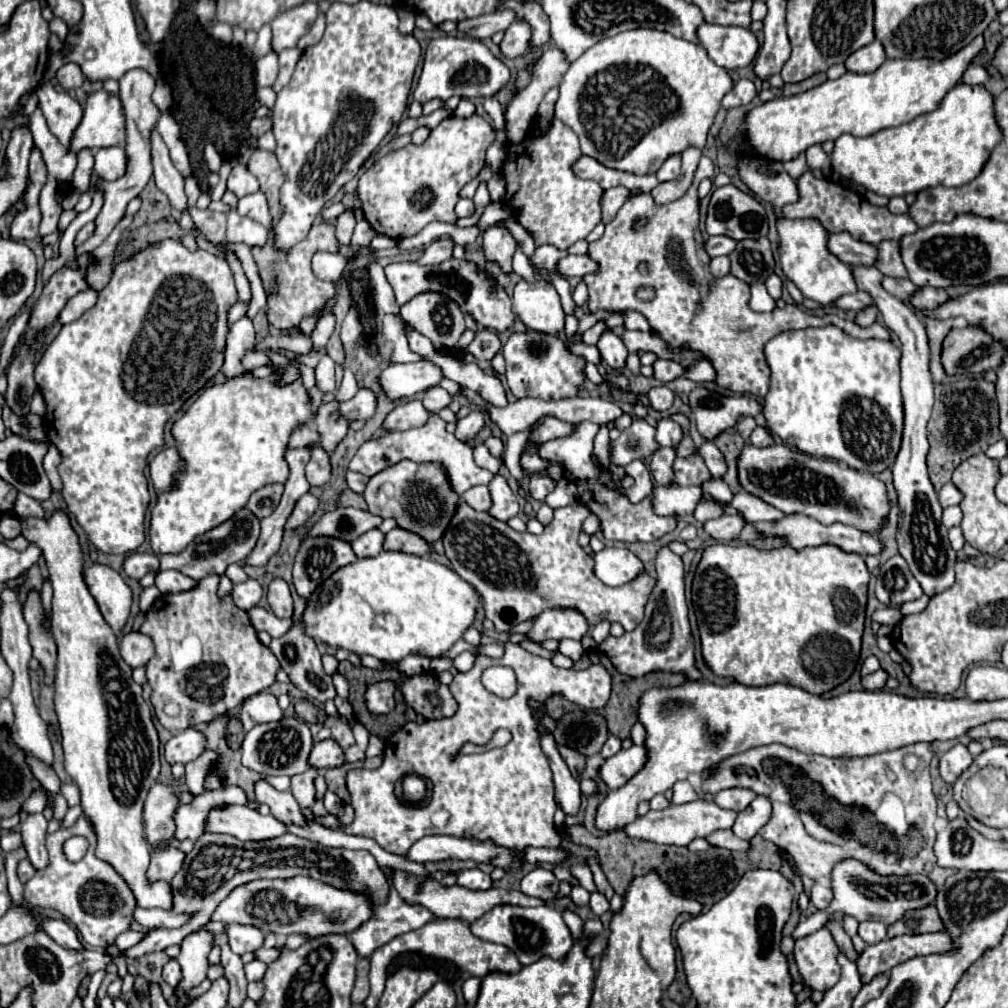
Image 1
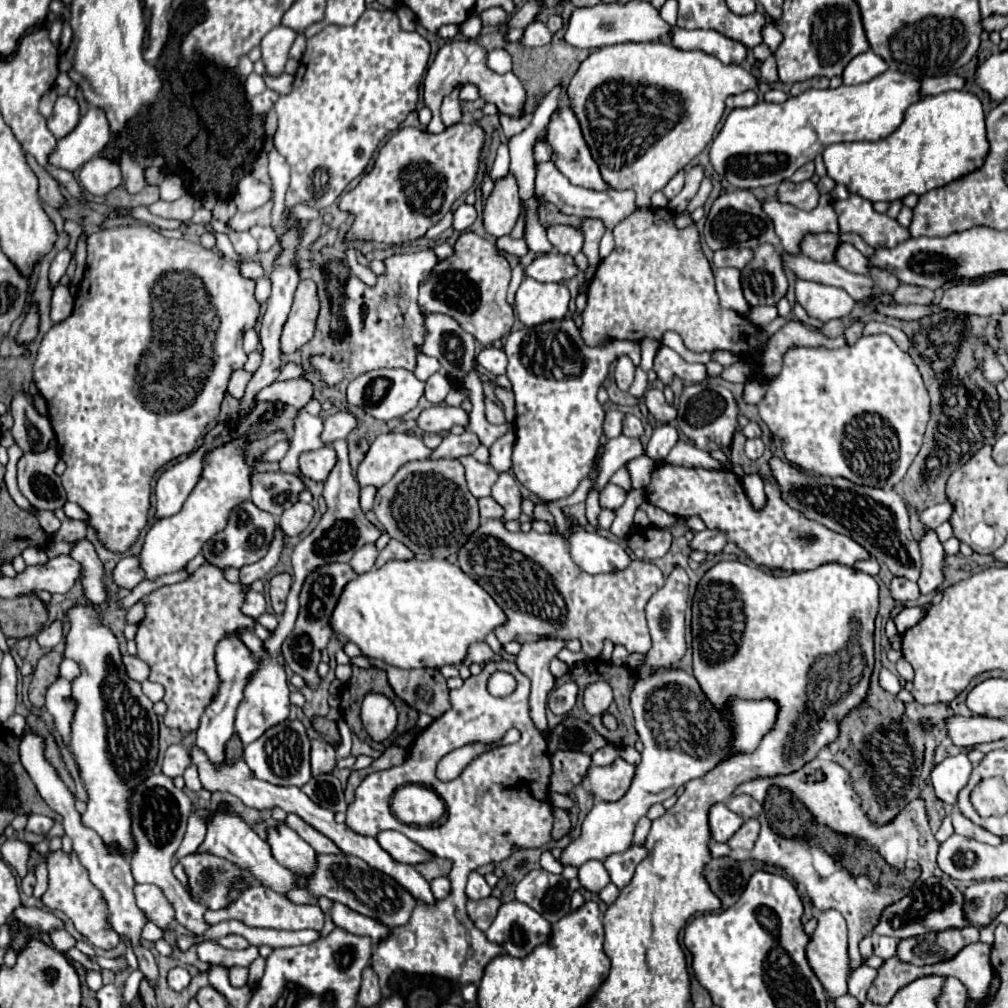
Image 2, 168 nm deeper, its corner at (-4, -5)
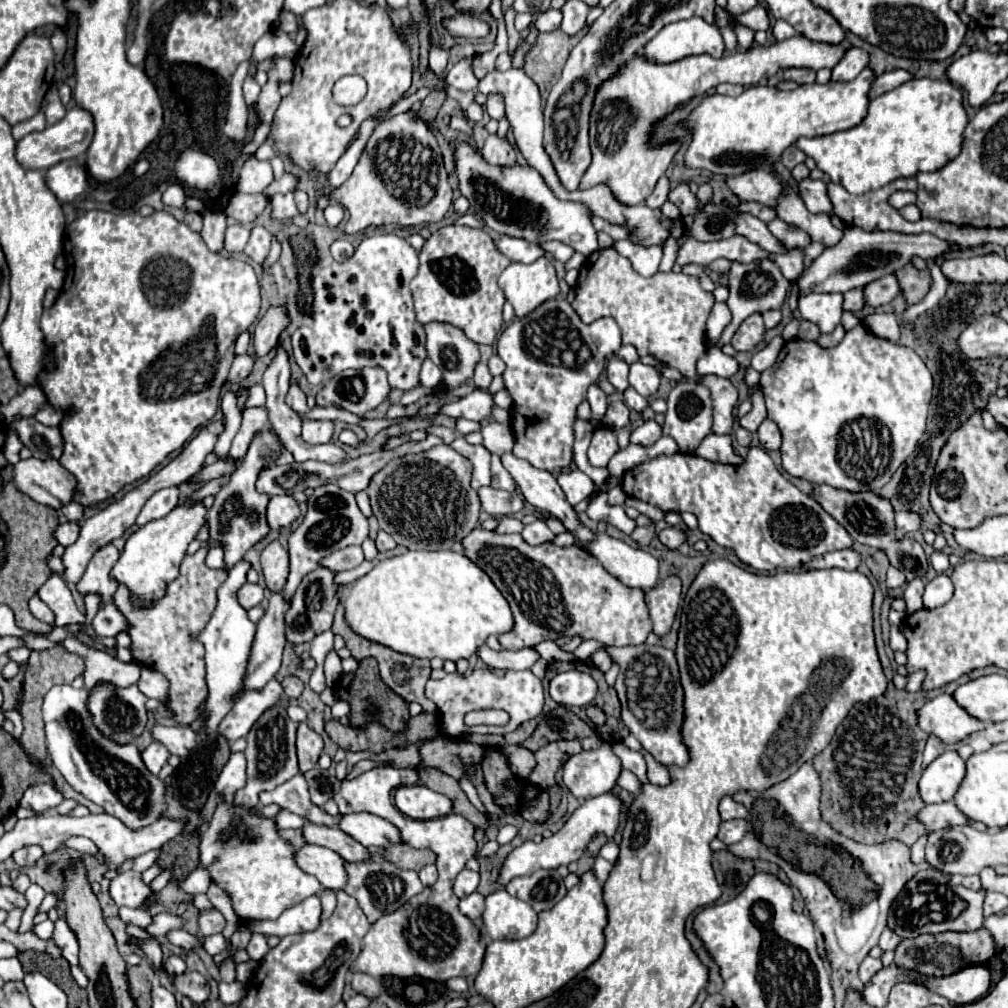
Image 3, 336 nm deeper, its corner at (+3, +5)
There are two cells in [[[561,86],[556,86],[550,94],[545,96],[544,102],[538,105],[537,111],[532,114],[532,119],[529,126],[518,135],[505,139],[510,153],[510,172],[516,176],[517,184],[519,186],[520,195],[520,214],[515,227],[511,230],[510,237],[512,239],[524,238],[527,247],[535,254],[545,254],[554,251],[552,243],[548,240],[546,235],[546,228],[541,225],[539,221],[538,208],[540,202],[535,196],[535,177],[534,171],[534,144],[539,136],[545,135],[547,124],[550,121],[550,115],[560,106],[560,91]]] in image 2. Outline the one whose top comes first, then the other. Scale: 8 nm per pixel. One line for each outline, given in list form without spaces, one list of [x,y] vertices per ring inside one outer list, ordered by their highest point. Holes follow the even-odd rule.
[[[556,86],[545,96],[532,114],[529,126],[518,135],[505,139],[510,153],[510,172],[516,176],[520,195],[520,214],[515,227],[511,230],[512,239],[524,238],[526,210],[524,204],[535,196],[534,144],[539,136],[545,135],[550,115],[560,106],[561,86]]]
[[[531,197],[524,204],[526,210],[526,222],[524,231],[524,240],[529,250],[535,254],[545,254],[554,251],[552,243],[546,235],[546,228],[539,221],[540,202],[537,197]]]

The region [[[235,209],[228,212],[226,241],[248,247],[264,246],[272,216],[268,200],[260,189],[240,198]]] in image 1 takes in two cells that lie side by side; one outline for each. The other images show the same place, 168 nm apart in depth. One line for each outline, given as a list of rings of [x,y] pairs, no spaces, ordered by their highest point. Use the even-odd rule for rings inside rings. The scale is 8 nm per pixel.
[[[260,189],[240,198],[236,206],[237,213],[256,220],[265,228],[270,229],[272,216],[269,210],[268,200]]]
[[[236,208],[228,212],[226,223],[226,241],[248,247],[264,246],[269,229],[251,218],[240,216]]]

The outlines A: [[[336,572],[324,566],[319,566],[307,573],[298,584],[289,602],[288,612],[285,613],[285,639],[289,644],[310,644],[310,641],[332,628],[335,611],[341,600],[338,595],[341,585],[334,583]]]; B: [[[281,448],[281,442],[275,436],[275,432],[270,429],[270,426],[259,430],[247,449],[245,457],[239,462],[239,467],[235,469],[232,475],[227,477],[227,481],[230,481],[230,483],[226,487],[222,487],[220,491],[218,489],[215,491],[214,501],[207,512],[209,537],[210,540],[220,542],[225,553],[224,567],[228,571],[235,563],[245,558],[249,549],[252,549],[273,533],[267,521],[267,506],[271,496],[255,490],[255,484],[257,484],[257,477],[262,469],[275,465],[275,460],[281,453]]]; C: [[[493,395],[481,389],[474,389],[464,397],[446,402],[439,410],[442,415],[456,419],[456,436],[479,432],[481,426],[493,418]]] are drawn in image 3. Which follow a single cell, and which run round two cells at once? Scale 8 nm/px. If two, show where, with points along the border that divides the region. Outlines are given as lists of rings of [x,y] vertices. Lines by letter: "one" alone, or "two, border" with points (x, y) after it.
A: one
B: one
C: two, border (456, 419), (463, 417), (474, 420), (481, 425)

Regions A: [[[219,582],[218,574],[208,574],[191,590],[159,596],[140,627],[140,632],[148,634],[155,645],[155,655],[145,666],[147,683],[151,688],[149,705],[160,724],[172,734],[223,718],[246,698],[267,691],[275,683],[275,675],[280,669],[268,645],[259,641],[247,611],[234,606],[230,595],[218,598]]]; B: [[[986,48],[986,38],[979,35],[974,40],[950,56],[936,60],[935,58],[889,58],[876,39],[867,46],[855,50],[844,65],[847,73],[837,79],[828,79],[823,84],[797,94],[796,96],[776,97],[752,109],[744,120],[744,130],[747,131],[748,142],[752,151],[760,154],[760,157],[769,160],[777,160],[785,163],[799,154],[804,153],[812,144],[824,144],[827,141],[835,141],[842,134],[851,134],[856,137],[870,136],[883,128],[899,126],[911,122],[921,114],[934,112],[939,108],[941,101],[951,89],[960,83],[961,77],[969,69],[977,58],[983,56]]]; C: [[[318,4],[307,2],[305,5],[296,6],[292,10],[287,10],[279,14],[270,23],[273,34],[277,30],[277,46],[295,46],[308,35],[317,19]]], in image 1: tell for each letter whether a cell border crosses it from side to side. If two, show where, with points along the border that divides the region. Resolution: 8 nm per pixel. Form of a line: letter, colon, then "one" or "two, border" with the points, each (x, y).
A: one
B: two, border (887, 56), (873, 71), (865, 73), (847, 71)
C: one

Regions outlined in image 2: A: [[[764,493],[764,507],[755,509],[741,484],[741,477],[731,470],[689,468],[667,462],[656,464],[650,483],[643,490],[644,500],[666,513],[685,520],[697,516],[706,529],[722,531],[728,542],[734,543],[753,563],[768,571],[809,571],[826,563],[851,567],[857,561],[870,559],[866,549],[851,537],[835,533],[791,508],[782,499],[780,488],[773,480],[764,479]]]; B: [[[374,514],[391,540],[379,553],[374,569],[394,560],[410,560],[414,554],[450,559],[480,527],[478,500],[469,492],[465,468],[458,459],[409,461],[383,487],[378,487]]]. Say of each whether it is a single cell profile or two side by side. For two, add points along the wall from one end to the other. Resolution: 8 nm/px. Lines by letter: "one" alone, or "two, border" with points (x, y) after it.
A: one
B: two, border (391, 539), (394, 538), (400, 541), (413, 554)

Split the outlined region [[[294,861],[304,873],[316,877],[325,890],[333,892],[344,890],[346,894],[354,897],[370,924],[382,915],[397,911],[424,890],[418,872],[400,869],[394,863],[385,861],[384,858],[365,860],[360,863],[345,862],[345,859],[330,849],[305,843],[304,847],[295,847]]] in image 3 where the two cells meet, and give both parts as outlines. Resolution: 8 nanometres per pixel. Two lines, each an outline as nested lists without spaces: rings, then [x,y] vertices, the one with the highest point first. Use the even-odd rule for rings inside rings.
[[[305,843],[304,847],[295,847],[294,861],[304,873],[316,877],[325,890],[336,892],[345,888],[348,880],[345,859],[338,853]]]
[[[384,858],[365,860],[360,863],[345,862],[345,870],[348,880],[343,890],[346,894],[356,899],[370,924],[374,923],[382,915],[397,911],[412,897],[424,890],[424,885],[420,881],[418,872],[400,869],[394,863],[385,861]]]

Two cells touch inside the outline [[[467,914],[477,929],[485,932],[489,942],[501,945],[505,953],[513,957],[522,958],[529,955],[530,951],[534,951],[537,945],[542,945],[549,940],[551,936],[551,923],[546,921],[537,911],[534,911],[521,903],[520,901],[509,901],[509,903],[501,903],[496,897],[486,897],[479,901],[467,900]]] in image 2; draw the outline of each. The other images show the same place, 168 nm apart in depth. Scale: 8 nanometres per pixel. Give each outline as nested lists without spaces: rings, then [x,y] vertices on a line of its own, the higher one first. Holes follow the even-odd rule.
[[[489,896],[479,901],[467,900],[466,910],[469,919],[477,926],[477,929],[487,932],[501,905],[502,903],[499,899]]]
[[[520,901],[502,903],[485,935],[489,942],[501,945],[505,953],[522,958],[551,936],[551,923]]]

